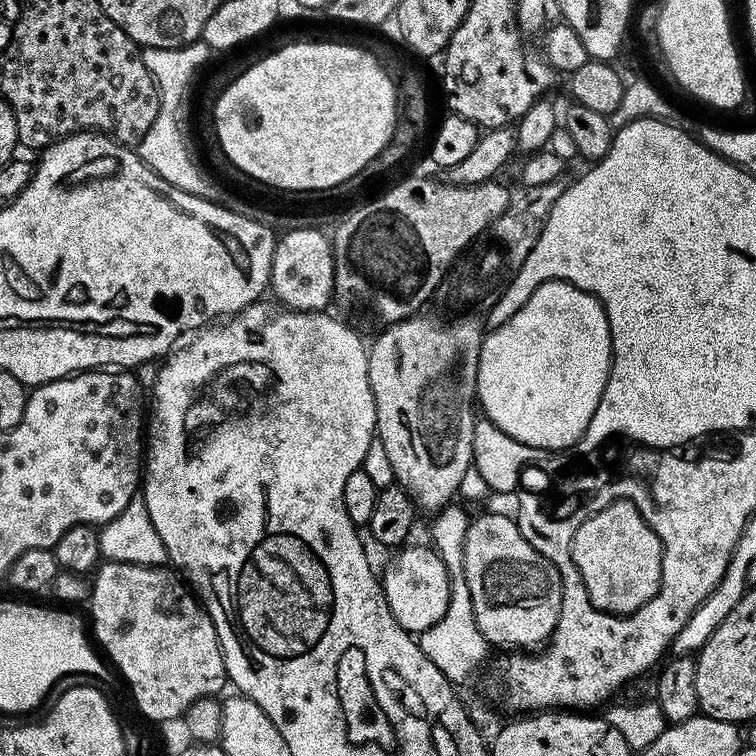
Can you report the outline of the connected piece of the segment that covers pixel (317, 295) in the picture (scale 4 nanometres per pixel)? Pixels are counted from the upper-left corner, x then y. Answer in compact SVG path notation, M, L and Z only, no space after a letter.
M317 227L289 229L277 239L269 285L281 305L291 311L323 311L335 295L331 239Z

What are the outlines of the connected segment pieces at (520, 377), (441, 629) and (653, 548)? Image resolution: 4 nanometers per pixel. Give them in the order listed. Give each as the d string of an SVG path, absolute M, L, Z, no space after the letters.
M547 280L542 286L538 286L538 290L534 290L534 294L530 294L530 302L526 302L526 306L522 306L522 310L518 310L518 314L514 314L514 318L502 322L502 326L491 329L485 335L478 358L476 398L483 415L492 420L494 426L498 426L503 432L510 434L510 438L522 442L528 449L549 448L552 452L560 452L563 448L575 449L581 438L584 437L586 426L590 426L590 418L594 418L594 410L598 410L598 402L606 390L606 382L611 369L612 335L608 329L608 319L600 301L590 293L583 292L582 289L576 288L564 280Z
M455 571L450 578L451 598L446 614L434 626L419 633L420 649L430 662L442 670L443 674L453 685L468 681L485 658L490 646L481 631L478 630L477 620L474 618L473 603L470 599L469 586L466 584L463 571Z
M619 498L585 520L574 534L574 541L571 543L571 558L578 567L579 576L586 586L591 604L596 609L616 615L637 612L650 598L654 598L654 594L661 588L663 553L664 547L661 540L645 522L638 508L629 500Z

